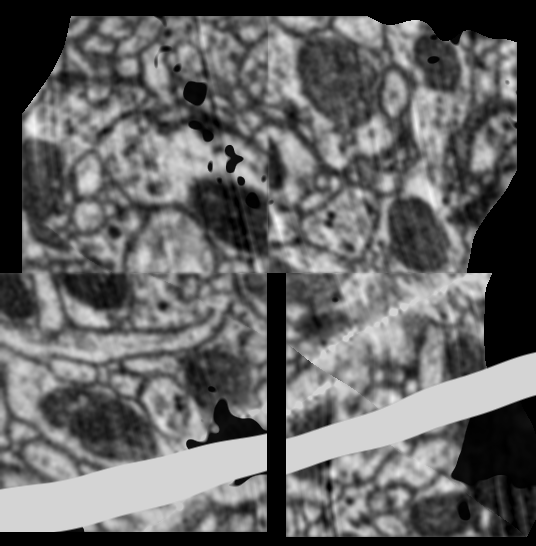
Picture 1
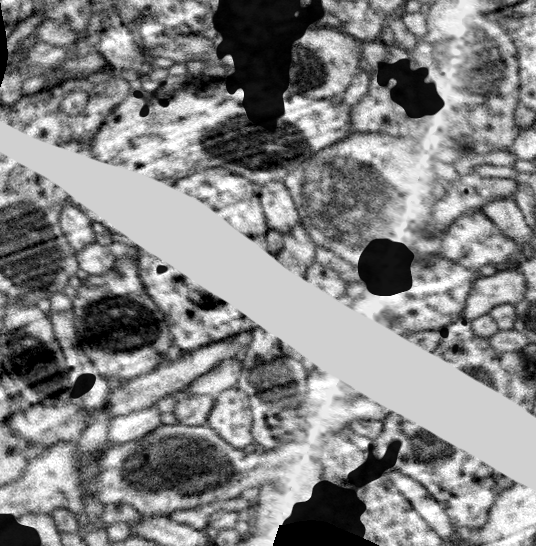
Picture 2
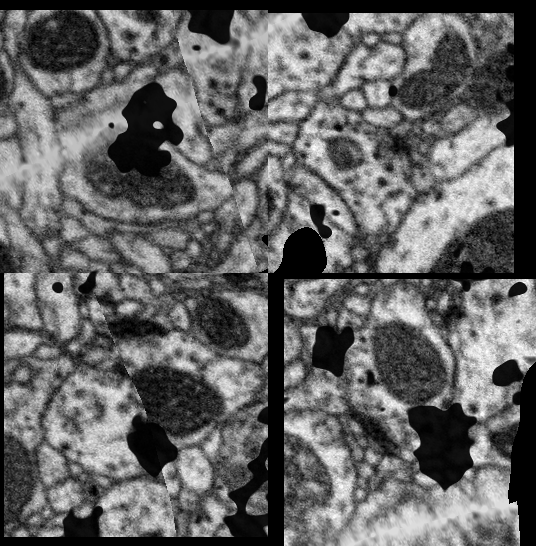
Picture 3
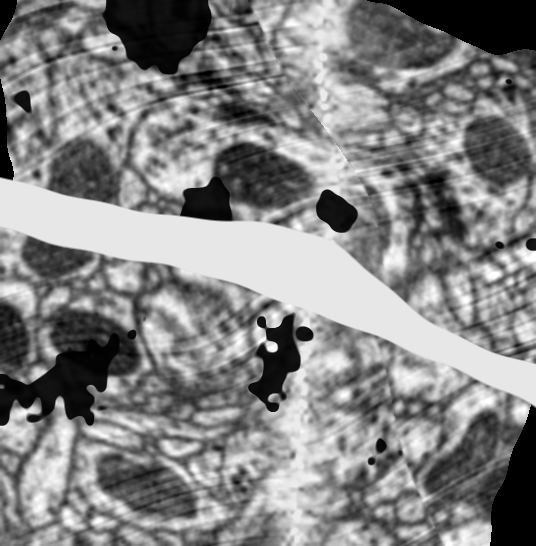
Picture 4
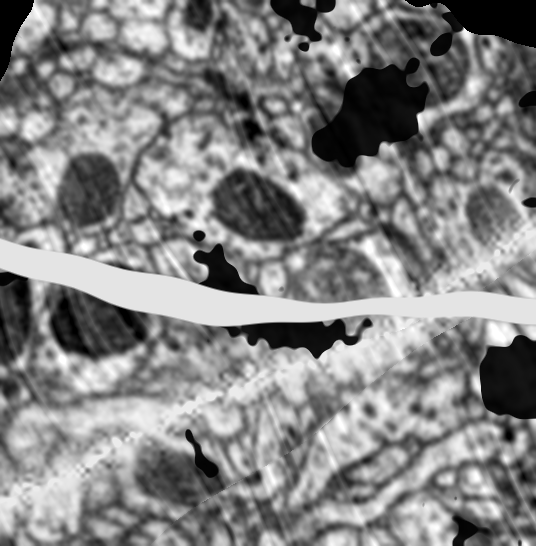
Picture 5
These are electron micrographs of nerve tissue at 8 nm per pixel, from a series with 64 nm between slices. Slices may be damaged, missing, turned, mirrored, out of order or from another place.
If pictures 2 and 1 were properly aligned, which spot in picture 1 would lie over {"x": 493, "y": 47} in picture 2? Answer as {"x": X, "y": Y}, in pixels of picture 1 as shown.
{"x": 442, "y": 240}

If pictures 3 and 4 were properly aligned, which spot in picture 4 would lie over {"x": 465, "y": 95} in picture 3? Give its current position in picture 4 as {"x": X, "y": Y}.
{"x": 479, "y": 489}

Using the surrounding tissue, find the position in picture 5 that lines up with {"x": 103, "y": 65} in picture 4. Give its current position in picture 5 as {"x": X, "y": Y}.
{"x": 119, "y": 93}

